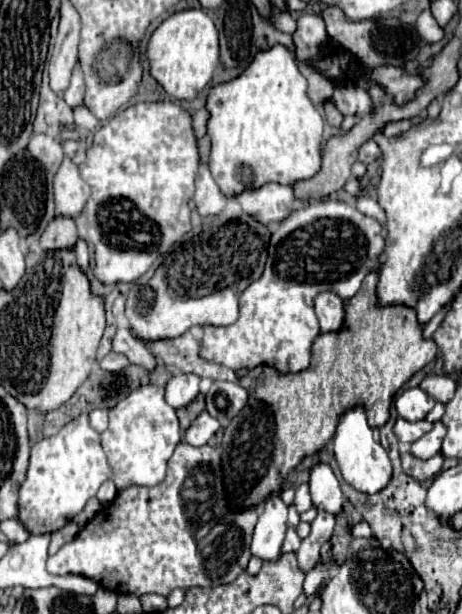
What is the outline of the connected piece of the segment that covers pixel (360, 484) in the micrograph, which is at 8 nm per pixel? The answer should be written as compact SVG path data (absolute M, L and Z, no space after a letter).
M353 407L351 411L343 413L343 417L337 425L333 447L335 447L335 459L339 463L339 471L345 479L345 483L349 483L353 489L373 495L389 485L391 475L393 475L391 459L385 453L385 449L381 447L381 443L377 443L373 429L367 425L367 415L365 415L363 407Z

